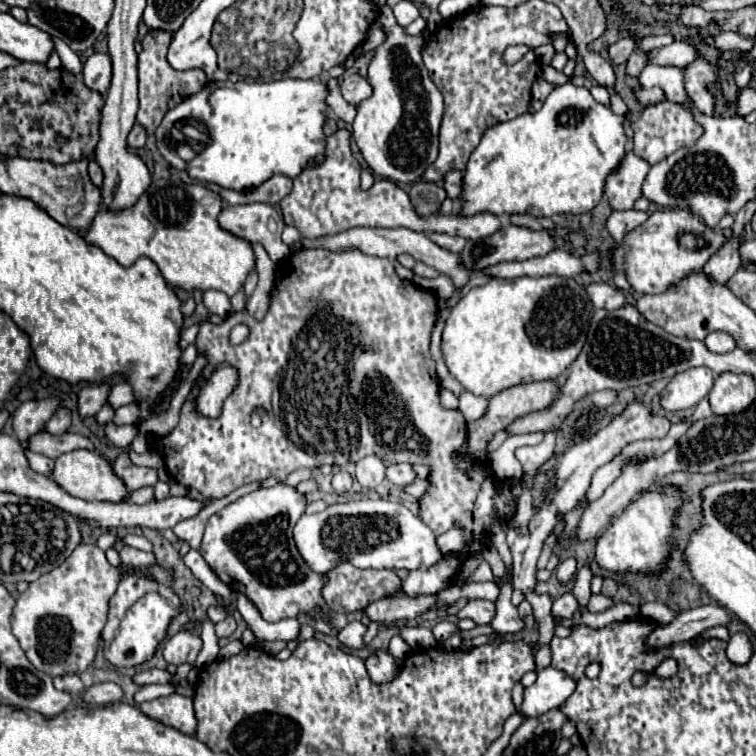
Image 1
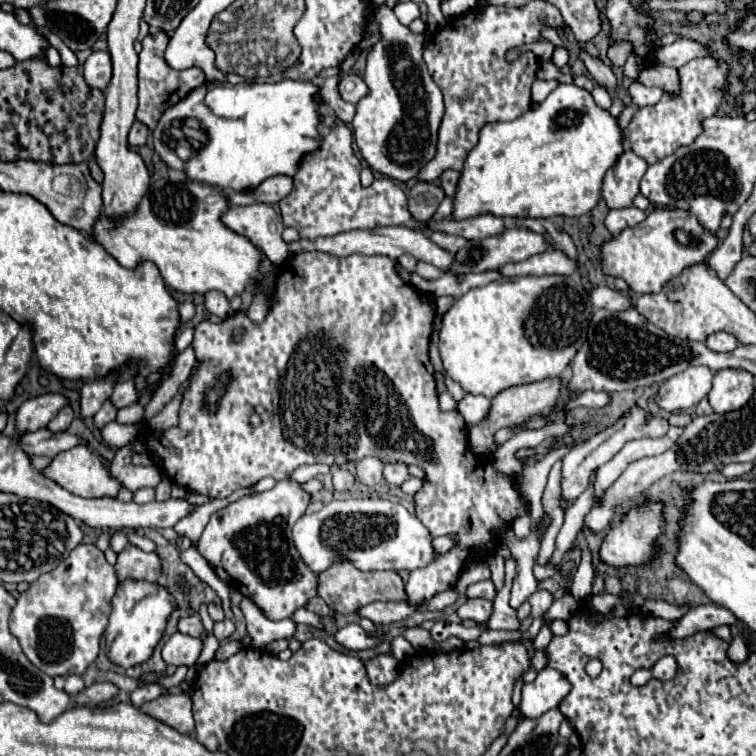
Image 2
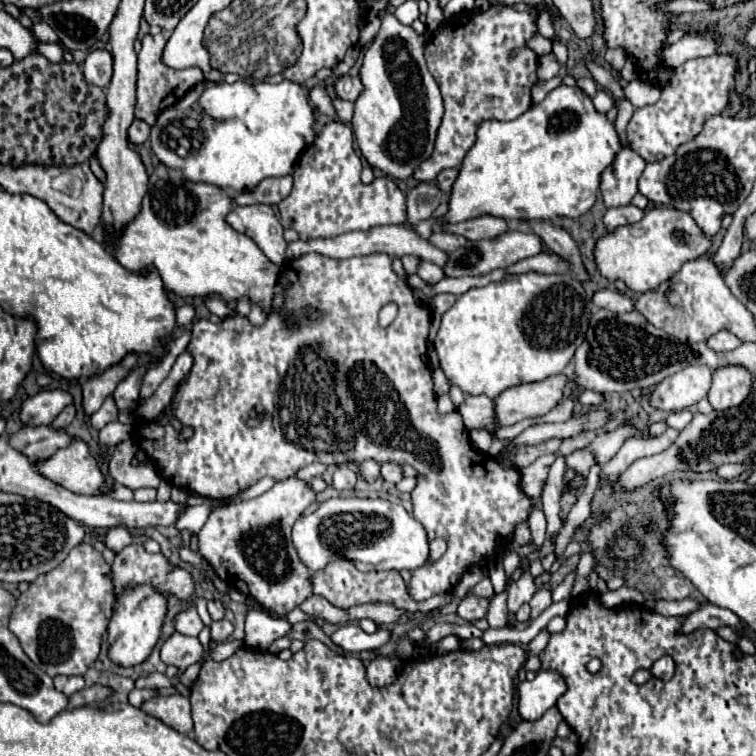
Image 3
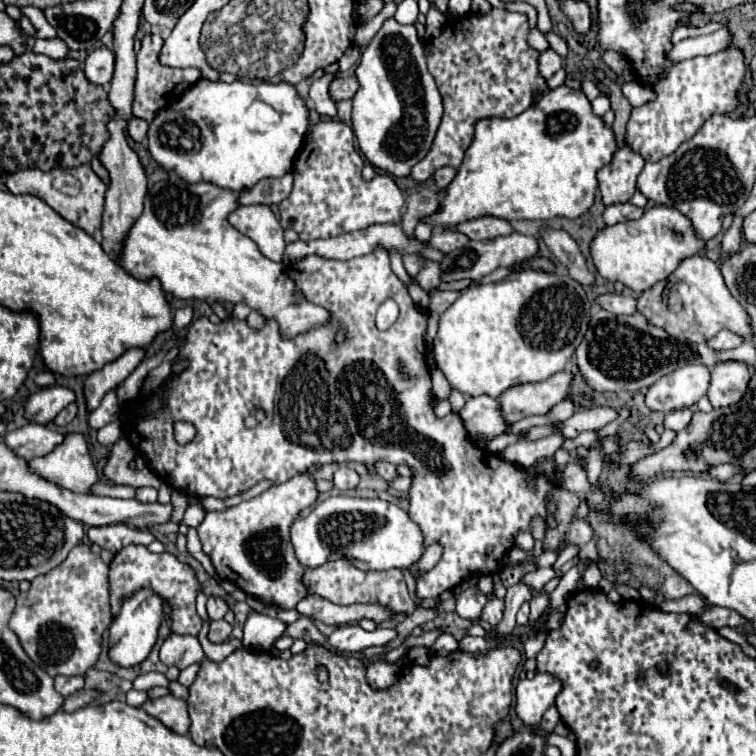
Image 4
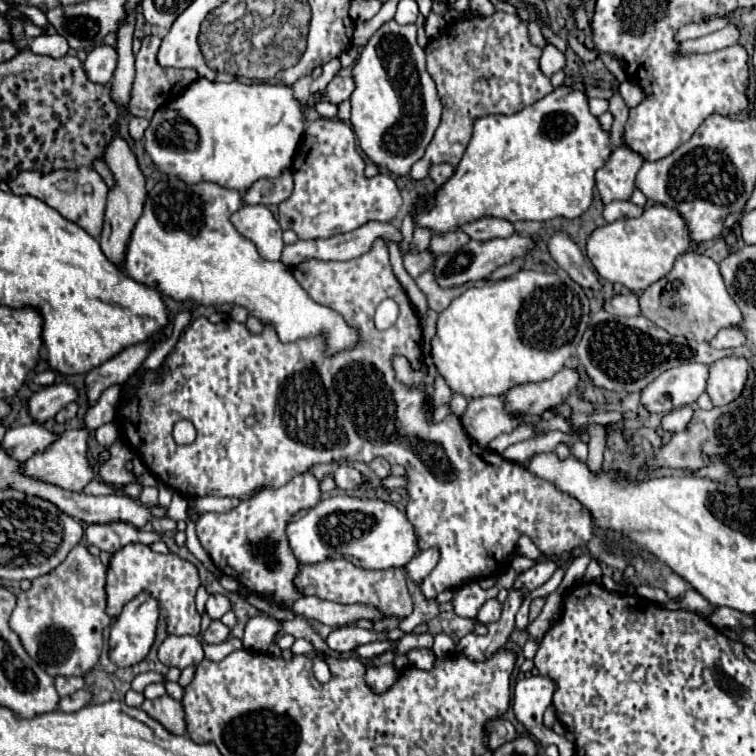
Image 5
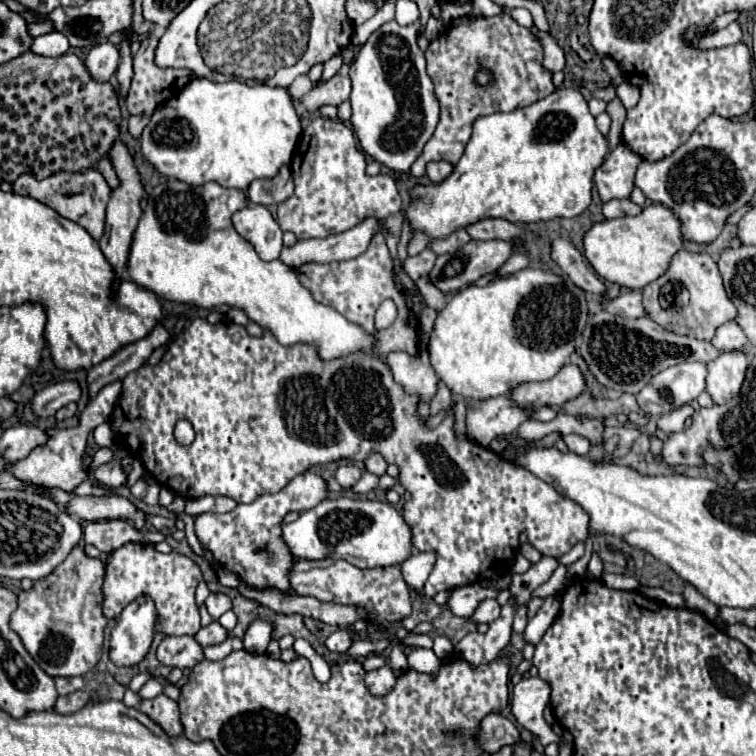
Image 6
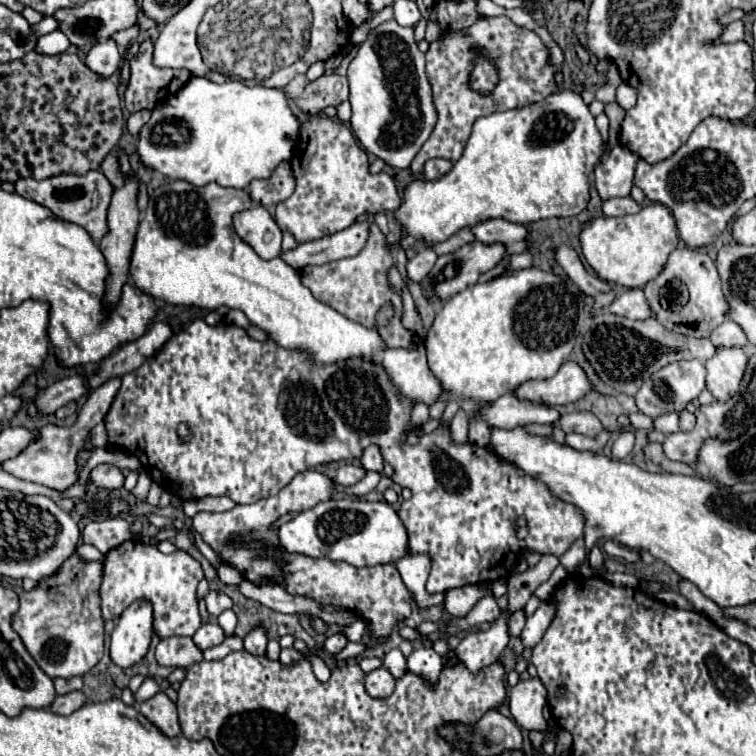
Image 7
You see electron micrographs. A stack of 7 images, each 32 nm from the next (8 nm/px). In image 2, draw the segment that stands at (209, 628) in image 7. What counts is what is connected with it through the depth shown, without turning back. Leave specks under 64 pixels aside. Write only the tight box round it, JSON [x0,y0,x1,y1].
[214,620,234,640]

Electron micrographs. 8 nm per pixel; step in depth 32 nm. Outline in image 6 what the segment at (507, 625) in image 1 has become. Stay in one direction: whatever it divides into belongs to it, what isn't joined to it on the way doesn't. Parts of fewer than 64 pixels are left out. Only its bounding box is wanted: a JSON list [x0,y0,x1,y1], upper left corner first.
[470,600,500,624]

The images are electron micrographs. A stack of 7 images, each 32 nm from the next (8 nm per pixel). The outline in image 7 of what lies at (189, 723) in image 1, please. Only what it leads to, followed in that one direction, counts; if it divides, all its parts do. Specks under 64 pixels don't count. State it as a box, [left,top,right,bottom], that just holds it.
[140,692,180,736]

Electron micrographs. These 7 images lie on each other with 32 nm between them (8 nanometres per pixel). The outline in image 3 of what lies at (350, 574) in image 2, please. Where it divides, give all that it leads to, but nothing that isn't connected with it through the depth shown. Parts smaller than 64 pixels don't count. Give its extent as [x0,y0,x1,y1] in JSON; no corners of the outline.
[312,560,453,613]

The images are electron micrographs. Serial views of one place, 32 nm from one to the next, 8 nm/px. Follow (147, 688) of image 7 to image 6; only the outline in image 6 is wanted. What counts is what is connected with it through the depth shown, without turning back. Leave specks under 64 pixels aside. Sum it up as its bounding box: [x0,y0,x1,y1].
[139,680,164,699]

